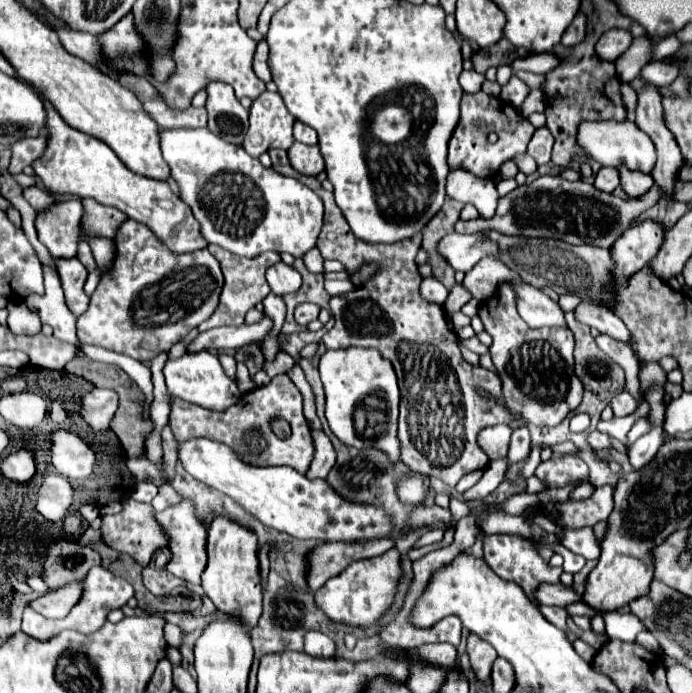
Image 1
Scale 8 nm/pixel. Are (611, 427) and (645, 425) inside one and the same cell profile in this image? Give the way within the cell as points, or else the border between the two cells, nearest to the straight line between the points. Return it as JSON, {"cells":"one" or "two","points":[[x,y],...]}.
{"cells":"two","points":[[626,442],[628,433],[635,424],[635,422],[640,418],[647,417]]}

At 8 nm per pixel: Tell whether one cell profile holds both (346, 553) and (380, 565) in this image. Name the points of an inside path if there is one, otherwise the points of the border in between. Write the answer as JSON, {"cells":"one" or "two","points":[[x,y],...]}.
{"cells":"two","points":[[314,593],[319,588],[322,588],[329,578],[338,576],[349,564],[357,560],[380,556],[395,547]]}

